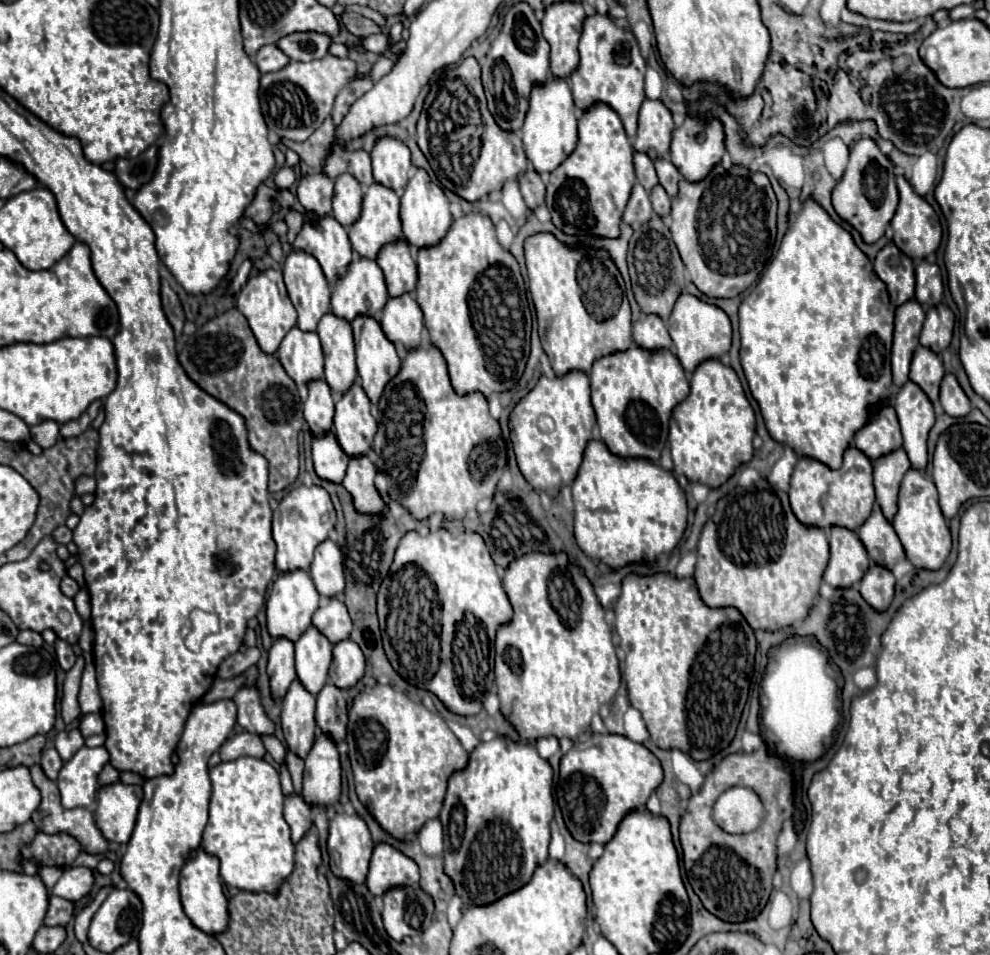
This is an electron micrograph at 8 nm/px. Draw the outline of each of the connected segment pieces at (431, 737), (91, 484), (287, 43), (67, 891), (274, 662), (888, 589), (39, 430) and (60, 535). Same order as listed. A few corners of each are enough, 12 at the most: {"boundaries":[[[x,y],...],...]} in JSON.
{"boundaries":[[[379,683],[353,699],[361,803],[397,839],[439,815],[469,753]],[[79,477],[75,481],[77,495],[93,493],[95,479]],[[315,31],[291,33],[279,47],[291,61],[327,55],[331,37]],[[69,867],[51,889],[53,895],[77,901],[91,891],[95,873]],[[273,639],[267,675],[283,697],[295,675],[293,641]],[[871,565],[859,591],[871,607],[885,611],[893,599],[895,577]],[[43,421],[29,427],[31,439],[45,449],[59,439],[59,425]],[[67,525],[51,533],[55,543],[67,545],[73,537]]]}

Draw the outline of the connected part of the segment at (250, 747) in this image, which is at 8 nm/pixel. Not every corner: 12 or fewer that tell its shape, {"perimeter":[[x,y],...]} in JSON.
{"perimeter":[[243,733],[227,739],[223,761],[243,757],[261,759],[265,747],[259,735]]}

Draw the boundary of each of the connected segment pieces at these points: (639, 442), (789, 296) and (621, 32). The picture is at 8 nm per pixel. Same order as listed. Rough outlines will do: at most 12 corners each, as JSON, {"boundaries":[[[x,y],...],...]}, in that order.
{"boundaries":[[[631,345],[589,379],[601,439],[659,463],[689,381]],[[807,197],[739,305],[769,435],[839,469],[895,307]],[[587,15],[569,77],[579,109],[603,101],[635,137],[645,57],[629,27]]]}

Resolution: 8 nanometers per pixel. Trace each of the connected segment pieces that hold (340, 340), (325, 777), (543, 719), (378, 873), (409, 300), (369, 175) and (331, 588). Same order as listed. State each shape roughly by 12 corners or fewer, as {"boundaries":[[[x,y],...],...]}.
{"boundaries":[[[325,313],[317,335],[325,381],[343,395],[357,379],[351,323]],[[317,733],[305,757],[303,797],[329,807],[341,795],[335,741]],[[565,553],[515,557],[501,713],[571,737],[621,683],[605,609]],[[389,843],[375,845],[367,873],[373,895],[419,883],[419,867]],[[411,293],[387,299],[381,327],[407,349],[421,343],[423,313]],[[363,149],[353,151],[349,173],[361,185],[371,185],[371,157]],[[335,541],[319,543],[309,573],[317,591],[345,589],[343,553]]]}

